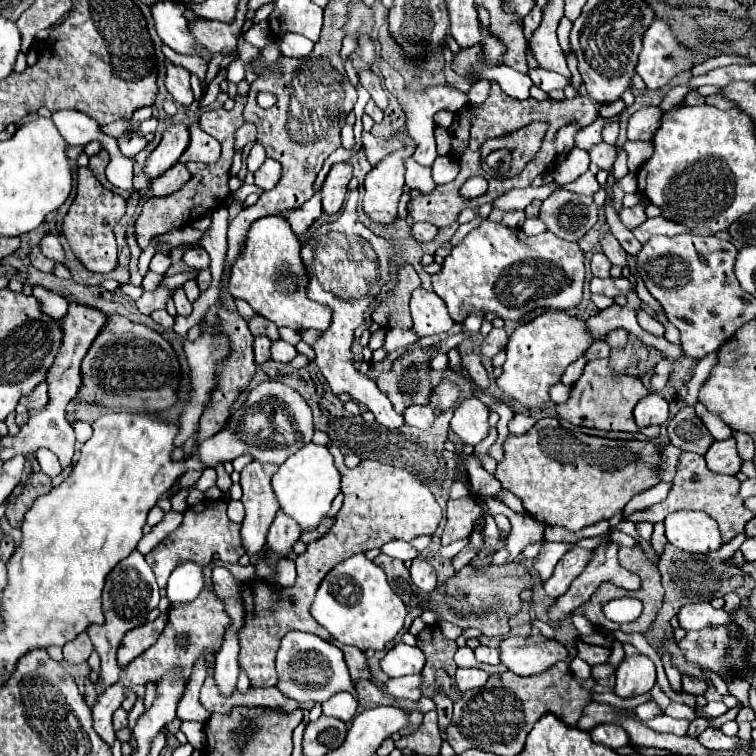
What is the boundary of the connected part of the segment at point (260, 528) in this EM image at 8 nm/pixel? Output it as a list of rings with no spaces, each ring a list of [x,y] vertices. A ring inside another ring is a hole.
[[[252,461],[248,463],[242,471],[240,471],[240,485],[244,489],[244,495],[242,495],[242,503],[246,507],[246,517],[242,521],[242,543],[246,547],[246,553],[248,555],[258,555],[262,553],[264,549],[264,543],[266,543],[266,533],[268,533],[268,527],[270,523],[274,521],[276,517],[276,511],[280,509],[278,507],[278,499],[274,495],[274,489],[270,485],[270,477],[278,471],[278,465],[274,463],[260,463],[260,461]]]

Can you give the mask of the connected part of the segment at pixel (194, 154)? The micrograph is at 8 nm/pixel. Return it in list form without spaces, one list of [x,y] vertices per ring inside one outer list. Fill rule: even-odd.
[[[194,123],[190,127],[190,145],[188,149],[182,153],[180,161],[188,163],[188,161],[202,161],[202,163],[216,163],[220,157],[220,143],[206,135],[198,123]]]

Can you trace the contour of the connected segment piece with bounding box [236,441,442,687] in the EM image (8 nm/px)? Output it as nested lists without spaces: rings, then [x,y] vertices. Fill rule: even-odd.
[[[329,442],[328,450],[334,458],[334,465],[341,475],[341,489],[344,495],[342,509],[336,513],[336,523],[322,537],[306,545],[306,551],[296,558],[297,577],[292,589],[282,589],[276,593],[274,589],[260,579],[250,579],[240,585],[240,595],[244,601],[246,617],[242,629],[236,633],[240,641],[238,663],[240,669],[246,671],[250,685],[254,687],[272,687],[276,681],[274,657],[280,645],[280,637],[286,631],[310,631],[314,635],[324,635],[324,641],[332,641],[334,637],[320,627],[310,615],[310,605],[314,601],[316,589],[330,569],[348,559],[354,553],[366,553],[368,549],[380,549],[384,543],[402,539],[412,541],[420,535],[434,535],[438,523],[442,519],[442,509],[436,503],[430,489],[410,471],[384,465],[380,461],[362,459],[358,467],[348,469],[342,461],[342,453],[338,447]]]

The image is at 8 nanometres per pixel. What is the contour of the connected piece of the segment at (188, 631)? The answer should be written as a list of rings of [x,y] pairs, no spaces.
[[[204,579],[204,589],[202,593],[188,603],[172,603],[168,609],[168,623],[164,627],[164,631],[160,633],[158,641],[144,651],[138,659],[134,659],[130,665],[126,665],[120,673],[120,679],[108,687],[108,691],[96,699],[94,707],[92,707],[92,717],[94,717],[94,729],[96,733],[108,743],[114,743],[114,729],[112,729],[112,713],[122,705],[122,701],[126,699],[126,691],[134,691],[138,699],[142,699],[146,695],[146,685],[158,685],[158,681],[172,669],[178,667],[184,673],[184,679],[188,681],[192,675],[192,667],[196,665],[198,659],[208,657],[210,653],[218,653],[222,639],[224,639],[224,631],[228,629],[228,613],[224,609],[224,603],[216,597],[214,593],[214,585],[212,581]]]

